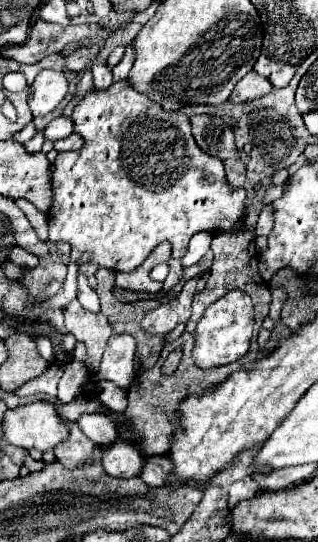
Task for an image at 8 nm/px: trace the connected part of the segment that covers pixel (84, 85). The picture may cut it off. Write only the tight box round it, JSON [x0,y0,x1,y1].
[64,70,94,116]

